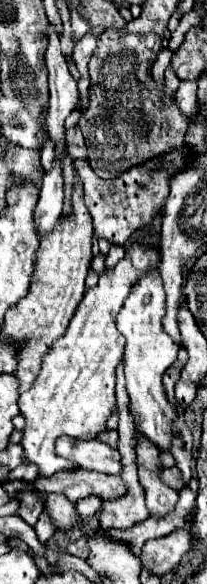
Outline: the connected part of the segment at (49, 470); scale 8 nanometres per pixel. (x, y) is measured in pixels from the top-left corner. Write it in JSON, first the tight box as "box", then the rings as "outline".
{"box":[18,245,158,477],"outline":[[[130,245],[130,249],[126,249],[126,257],[112,271],[102,273],[96,287],[86,291],[66,333],[44,355],[36,383],[30,391],[20,395],[18,405],[26,419],[24,437],[20,441],[24,449],[24,463],[36,465],[40,477],[78,469],[74,461],[56,455],[54,445],[58,437],[66,435],[74,441],[90,441],[106,431],[106,419],[116,409],[114,369],[124,353],[124,337],[116,329],[116,315],[136,279],[140,279],[140,275],[156,263],[158,251],[152,245]]]}

